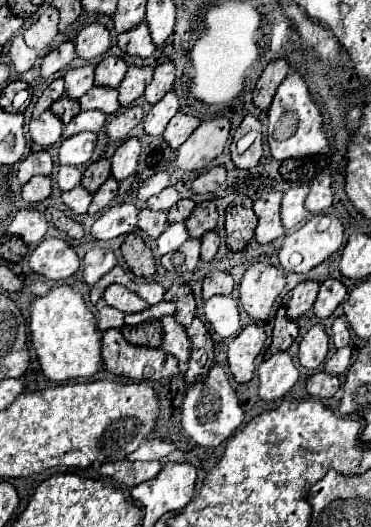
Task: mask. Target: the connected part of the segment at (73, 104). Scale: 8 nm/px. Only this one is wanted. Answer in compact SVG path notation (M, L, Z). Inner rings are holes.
M62 96L62 98L58 98L58 100L50 106L50 110L52 110L64 124L68 124L68 122L80 112L80 104L78 104L78 100L72 100L70 96Z

